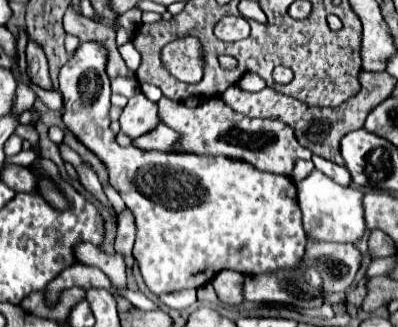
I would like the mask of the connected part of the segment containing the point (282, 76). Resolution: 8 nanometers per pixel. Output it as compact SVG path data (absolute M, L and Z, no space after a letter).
M277 66L273 70L272 77L278 84L287 84L293 79L293 72L290 68Z

